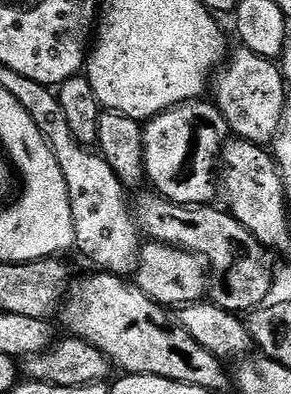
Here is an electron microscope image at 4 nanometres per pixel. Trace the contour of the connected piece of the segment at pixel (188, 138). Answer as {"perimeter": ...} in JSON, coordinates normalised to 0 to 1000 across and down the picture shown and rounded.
{"perimeter":[[[708,251],[636,256],[498,310],[488,327],[491,424],[498,457],[529,467],[526,487],[546,500],[608,520],[715,520],[742,500],[742,421],[753,416],[763,376],[794,345],[784,312],[749,269]]]}

